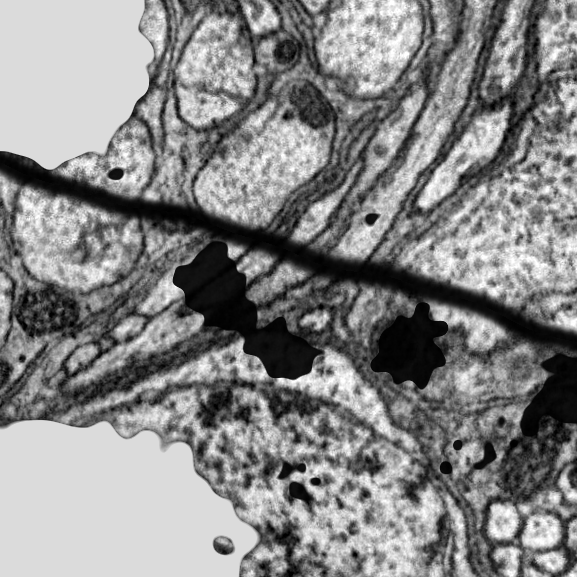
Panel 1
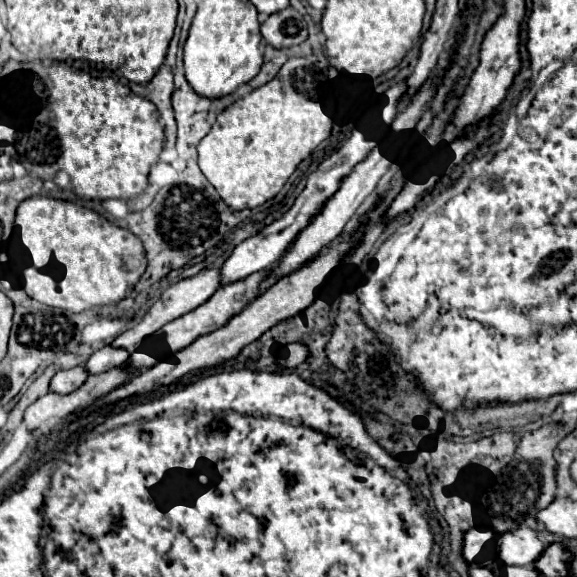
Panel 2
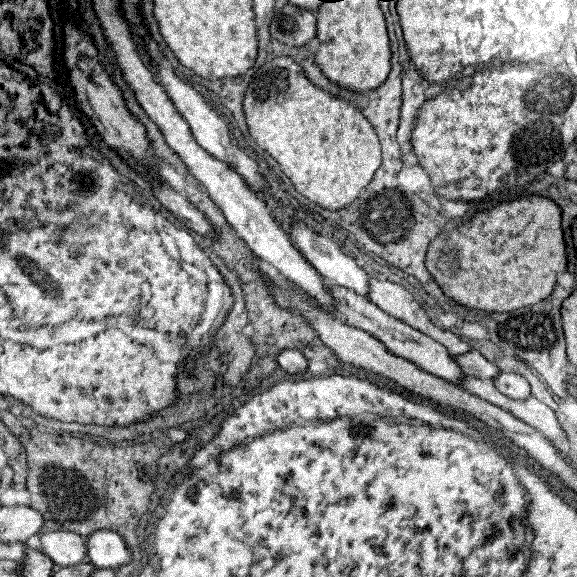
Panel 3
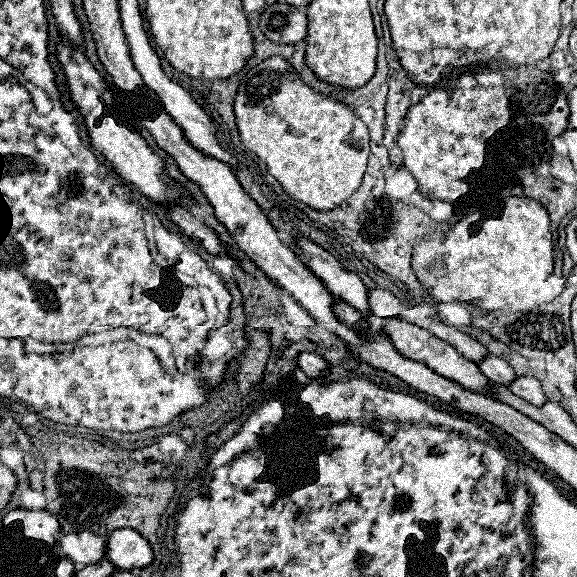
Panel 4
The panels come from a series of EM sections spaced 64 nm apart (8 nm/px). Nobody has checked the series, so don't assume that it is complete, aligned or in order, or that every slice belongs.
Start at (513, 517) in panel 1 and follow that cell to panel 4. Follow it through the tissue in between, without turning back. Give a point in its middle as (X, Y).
(129, 550)

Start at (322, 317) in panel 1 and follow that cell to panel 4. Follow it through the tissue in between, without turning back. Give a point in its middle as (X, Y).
(316, 367)

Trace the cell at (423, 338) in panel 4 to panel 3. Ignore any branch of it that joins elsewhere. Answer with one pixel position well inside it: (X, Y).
(401, 340)

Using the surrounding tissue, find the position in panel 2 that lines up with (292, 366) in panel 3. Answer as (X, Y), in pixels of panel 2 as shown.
(284, 366)

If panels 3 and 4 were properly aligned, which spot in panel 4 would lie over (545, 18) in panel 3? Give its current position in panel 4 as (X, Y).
(534, 20)

